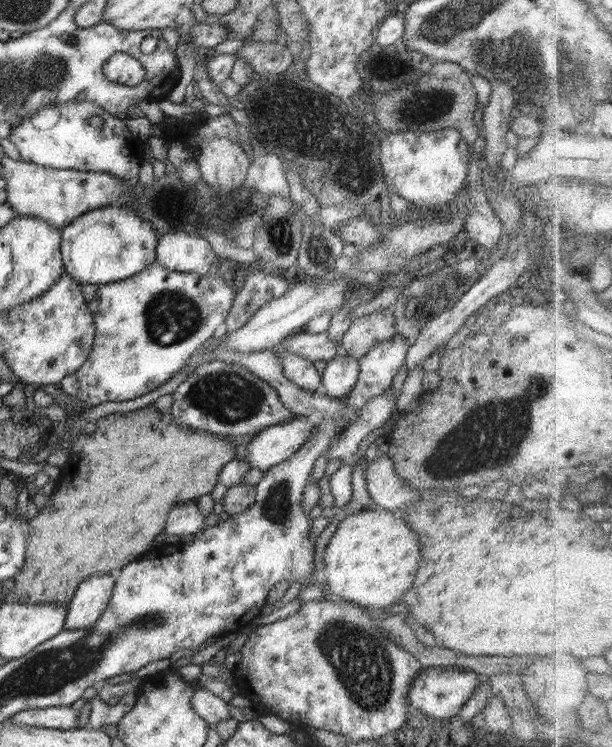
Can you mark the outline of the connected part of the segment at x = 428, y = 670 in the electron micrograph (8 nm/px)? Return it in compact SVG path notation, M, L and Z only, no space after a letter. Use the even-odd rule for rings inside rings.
M448 664L441 667L422 667L408 691L408 705L414 706L428 718L446 720L459 714L460 709L470 700L476 687L482 685L480 674L463 667Z

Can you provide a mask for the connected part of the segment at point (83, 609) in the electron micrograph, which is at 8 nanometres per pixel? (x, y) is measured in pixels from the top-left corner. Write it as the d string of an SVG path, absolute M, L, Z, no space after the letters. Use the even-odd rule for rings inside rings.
M116 574L92 575L84 579L67 606L64 629L76 630L92 626L110 603Z

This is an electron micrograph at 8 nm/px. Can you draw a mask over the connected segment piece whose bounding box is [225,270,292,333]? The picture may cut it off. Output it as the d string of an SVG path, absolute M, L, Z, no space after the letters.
M262 270L254 271L243 279L243 283L236 287L232 308L225 320L226 332L237 331L252 318L252 314L260 305L280 298L292 280L271 276Z

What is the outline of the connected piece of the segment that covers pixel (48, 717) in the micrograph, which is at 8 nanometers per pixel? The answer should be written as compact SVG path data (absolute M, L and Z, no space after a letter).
M70 706L28 709L14 714L10 718L16 725L26 725L54 730L72 730L78 728L78 716Z

